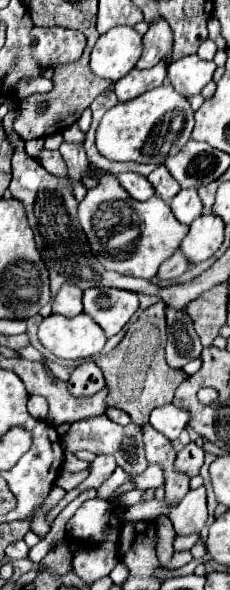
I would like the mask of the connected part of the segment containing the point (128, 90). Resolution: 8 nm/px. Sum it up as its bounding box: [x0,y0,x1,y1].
[113,62,167,102]

